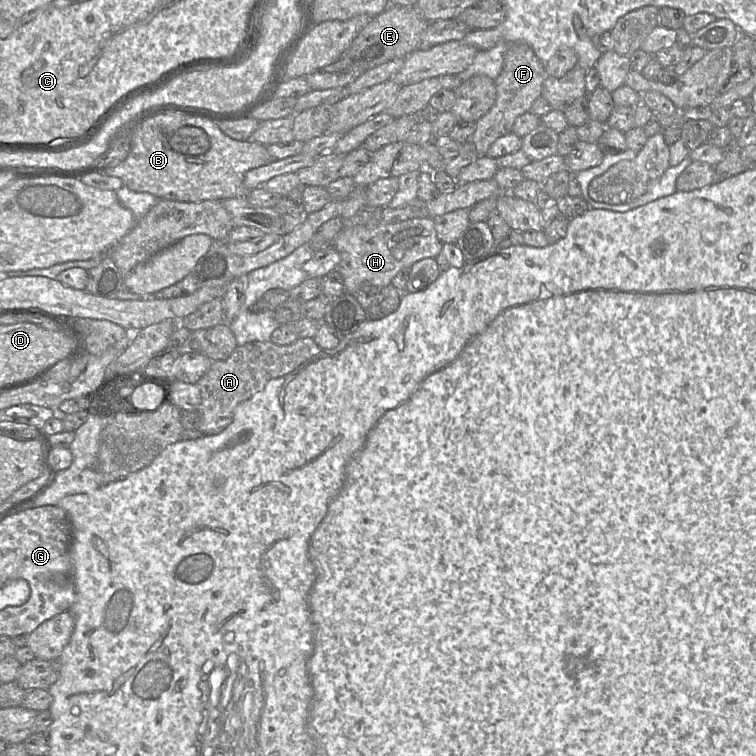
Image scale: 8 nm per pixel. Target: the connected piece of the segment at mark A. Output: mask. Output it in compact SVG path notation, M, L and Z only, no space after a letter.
M298 338L285 346L276 345L271 341L256 341L237 346L225 360L212 362L206 374L196 383L202 398L197 410L201 418L199 431L203 435L222 432L232 422L238 404L262 391L270 380L293 372L320 351L322 349L313 338Z

